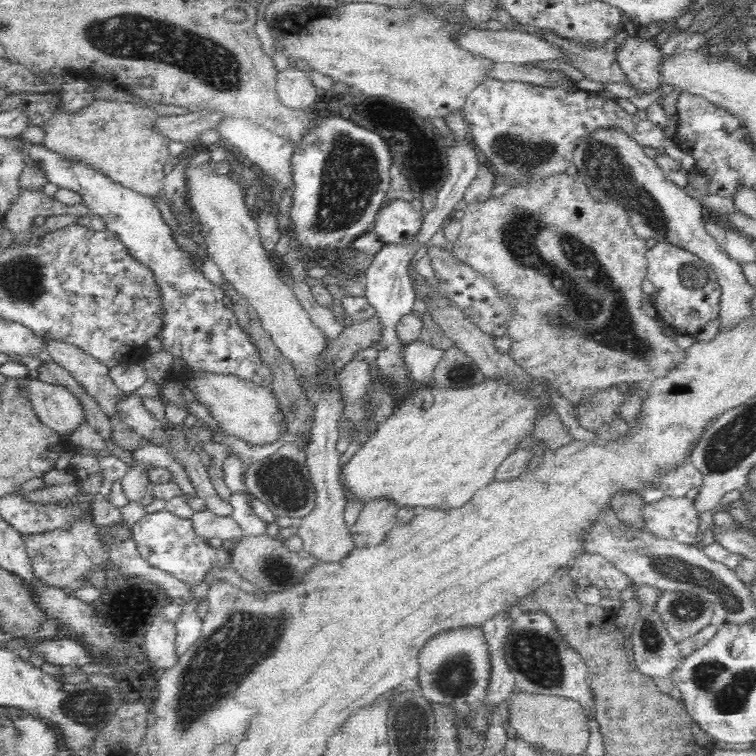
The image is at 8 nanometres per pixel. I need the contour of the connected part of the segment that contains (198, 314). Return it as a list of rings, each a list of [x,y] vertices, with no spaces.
[[[31,141],[26,142],[26,151],[28,151],[28,163],[40,165],[46,171],[48,182],[56,184],[58,188],[78,191],[82,195],[84,206],[89,208],[89,213],[101,216],[107,224],[107,229],[111,230],[127,248],[128,254],[140,264],[149,267],[153,272],[154,280],[160,289],[161,305],[164,307],[164,312],[161,313],[161,328],[155,338],[160,340],[164,347],[163,351],[167,351],[174,362],[184,362],[180,371],[167,374],[166,382],[184,384],[184,382],[188,383],[193,379],[200,379],[204,375],[227,375],[266,389],[271,387],[274,383],[275,372],[260,357],[260,347],[240,327],[240,320],[235,311],[232,308],[226,308],[222,286],[209,281],[204,276],[202,264],[196,264],[190,258],[190,254],[176,243],[172,235],[172,226],[164,220],[152,197],[124,188],[84,164],[72,163],[41,145],[33,144]]]

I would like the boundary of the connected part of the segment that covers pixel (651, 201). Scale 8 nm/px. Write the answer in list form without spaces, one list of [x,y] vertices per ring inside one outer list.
[[[598,131],[580,142],[573,154],[577,177],[590,188],[598,201],[620,205],[629,215],[634,234],[646,242],[665,242],[691,252],[701,258],[717,276],[721,286],[719,322],[727,329],[750,314],[749,297],[754,287],[746,280],[738,261],[708,234],[704,220],[704,206],[690,197],[684,188],[670,179],[654,159],[644,153],[644,147],[623,132]]]

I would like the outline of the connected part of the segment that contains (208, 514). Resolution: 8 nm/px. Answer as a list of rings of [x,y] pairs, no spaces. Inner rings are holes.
[[[210,509],[197,510],[191,519],[198,535],[216,543],[223,540],[237,541],[246,536],[236,520],[214,514]]]

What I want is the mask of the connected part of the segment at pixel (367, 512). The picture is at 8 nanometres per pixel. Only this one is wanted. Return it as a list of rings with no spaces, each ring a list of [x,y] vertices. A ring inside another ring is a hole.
[[[374,497],[363,505],[356,523],[350,528],[355,546],[360,548],[380,544],[397,525],[398,501],[390,497]]]

